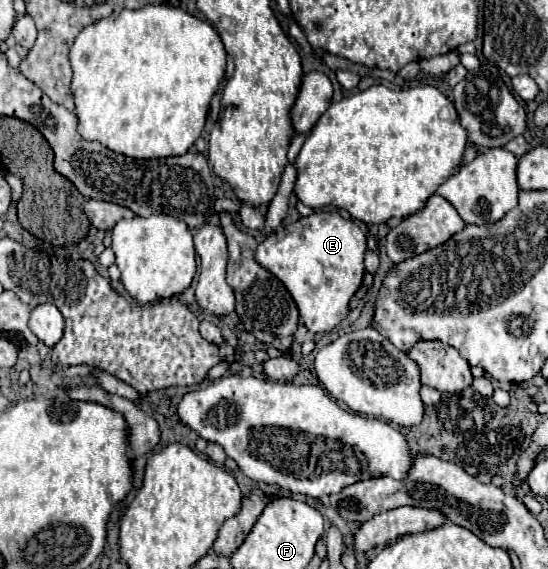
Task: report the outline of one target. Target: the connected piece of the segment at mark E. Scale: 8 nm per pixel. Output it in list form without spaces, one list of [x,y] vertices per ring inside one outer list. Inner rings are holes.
[[[317,211],[269,235],[263,243],[259,243],[255,259],[261,267],[273,273],[287,287],[293,301],[297,303],[303,325],[311,333],[325,333],[337,327],[349,315],[349,301],[359,289],[365,275],[365,251],[367,251],[365,233],[351,219],[343,219],[337,211]]]

